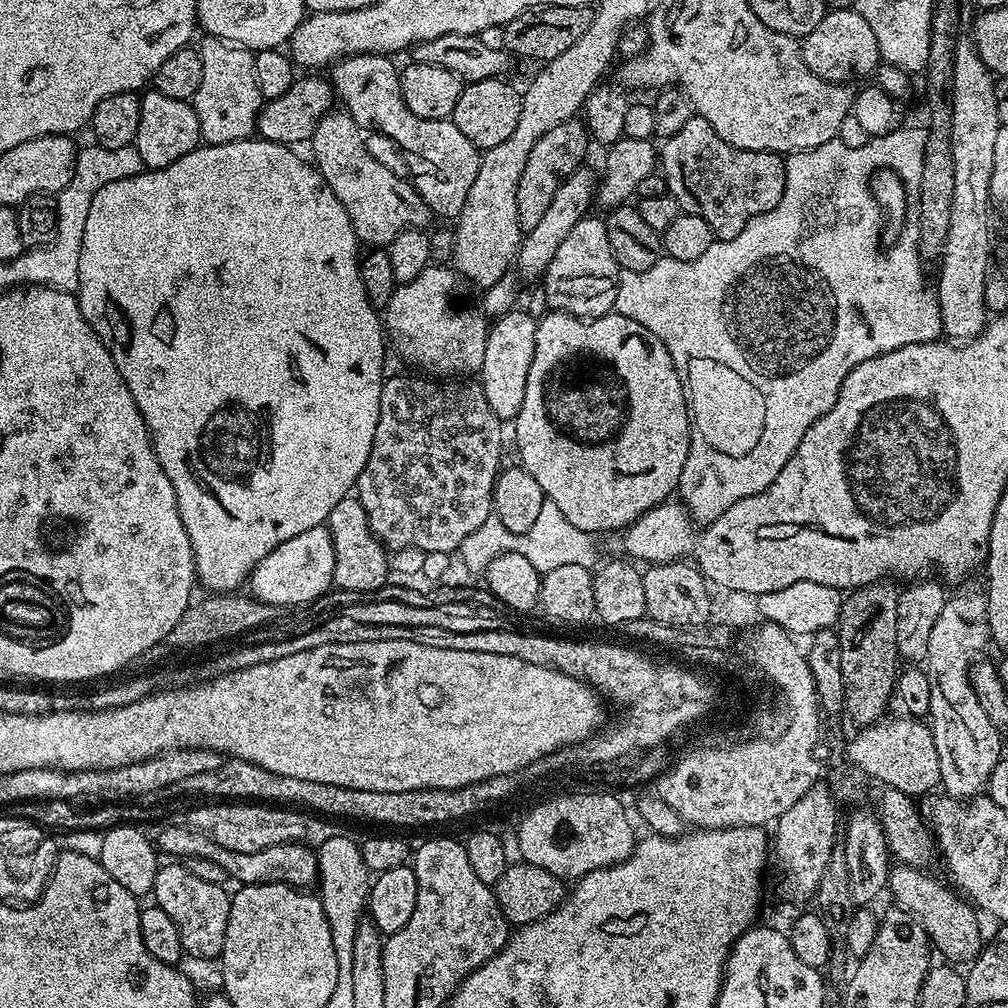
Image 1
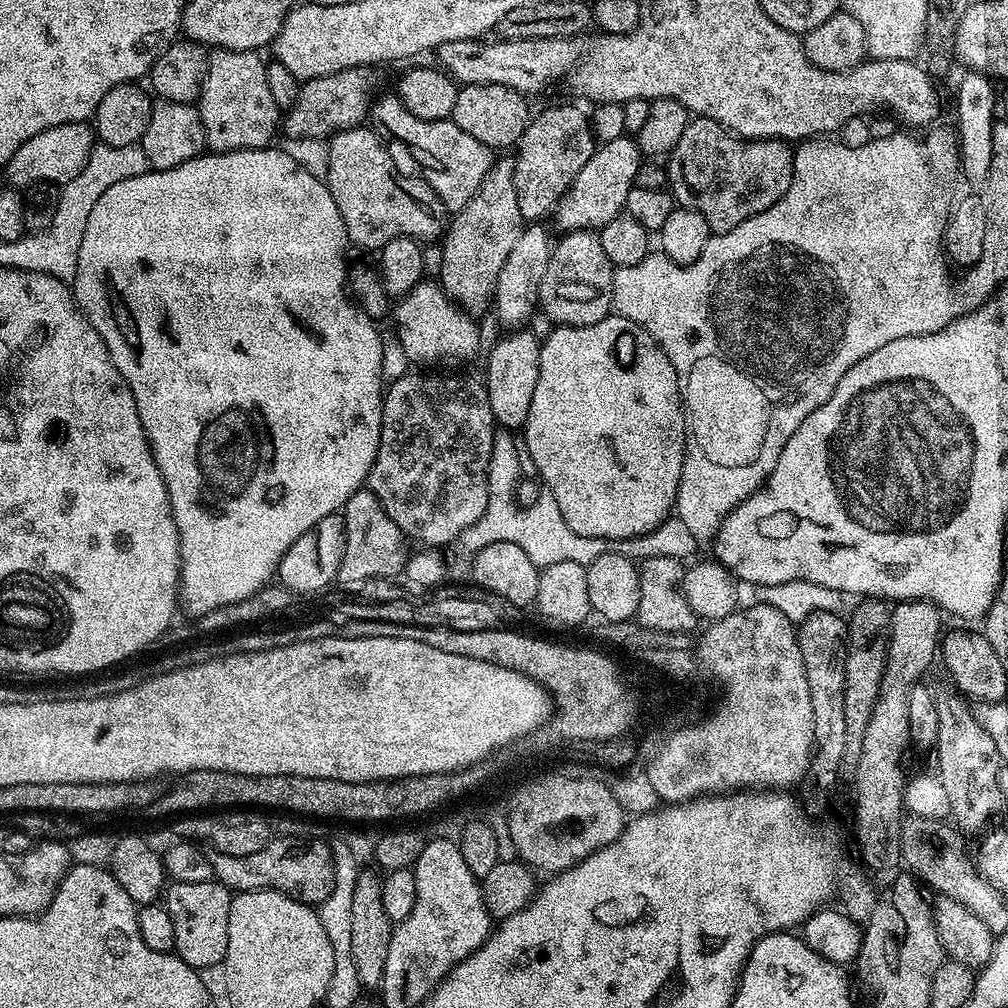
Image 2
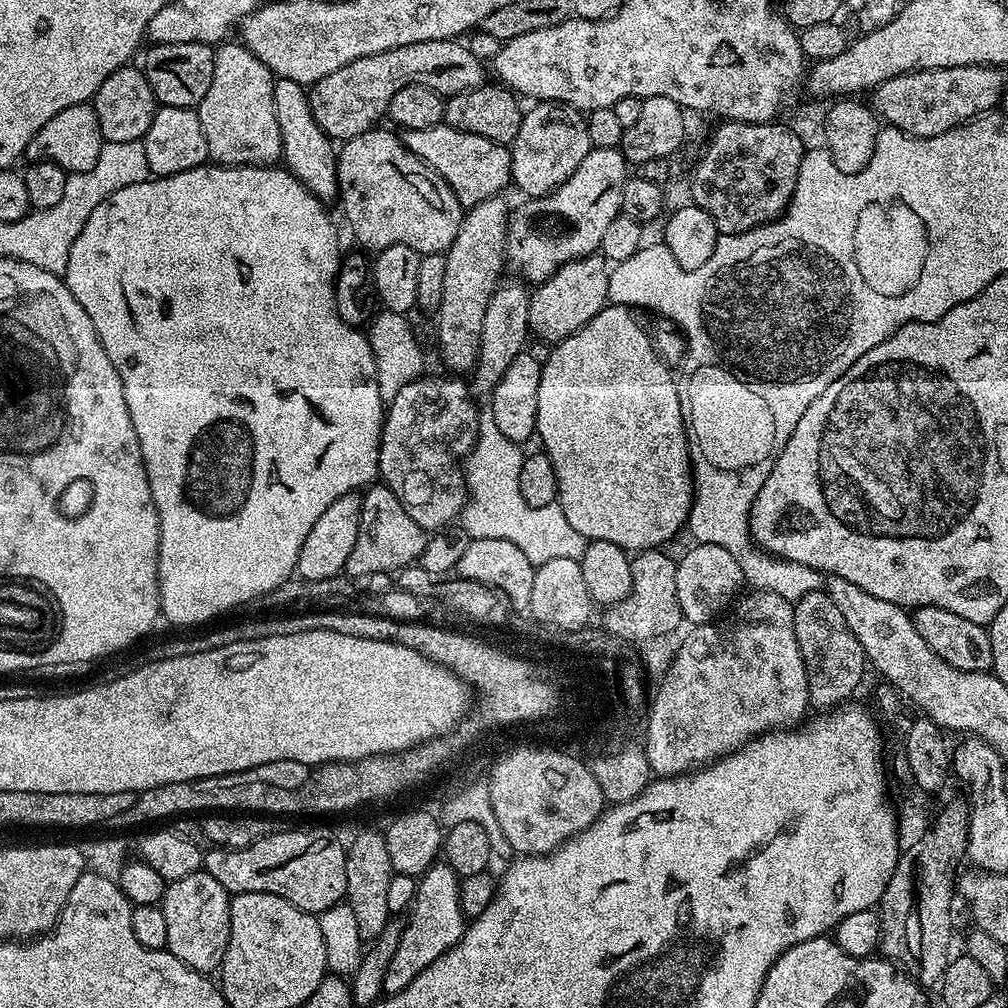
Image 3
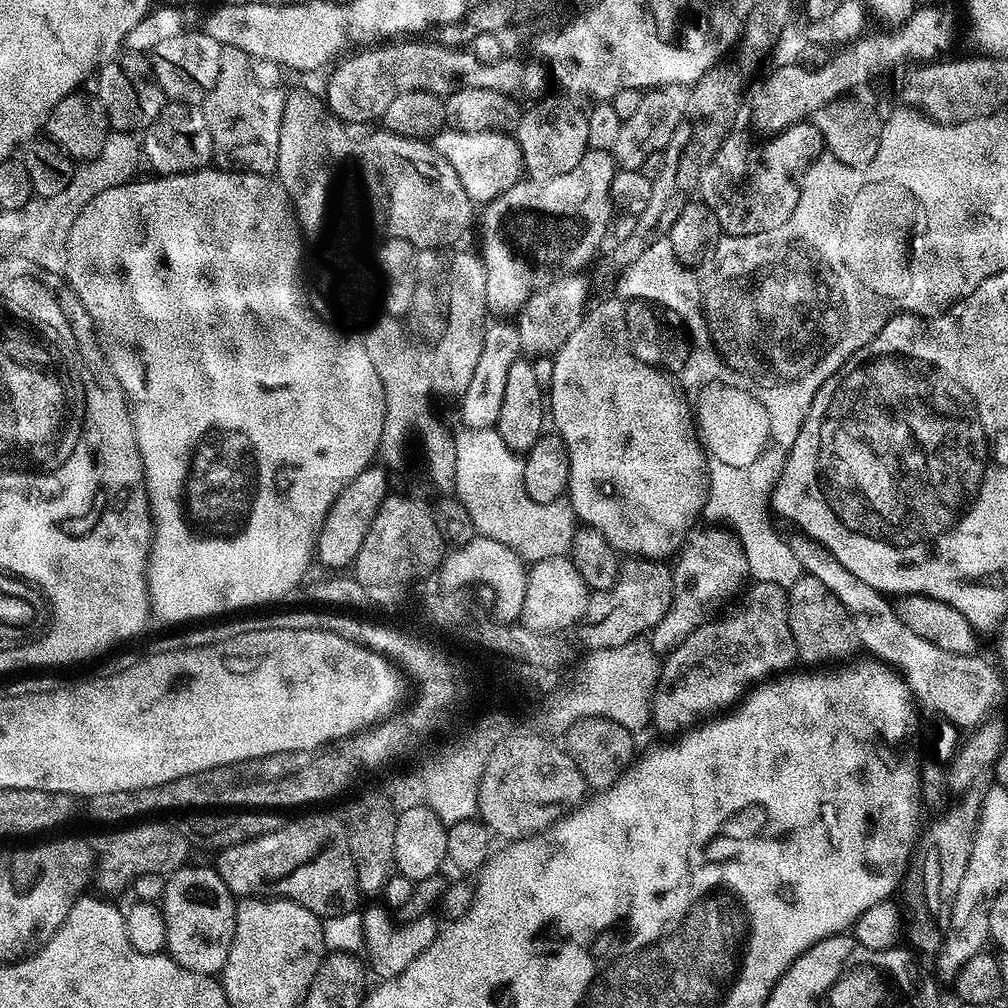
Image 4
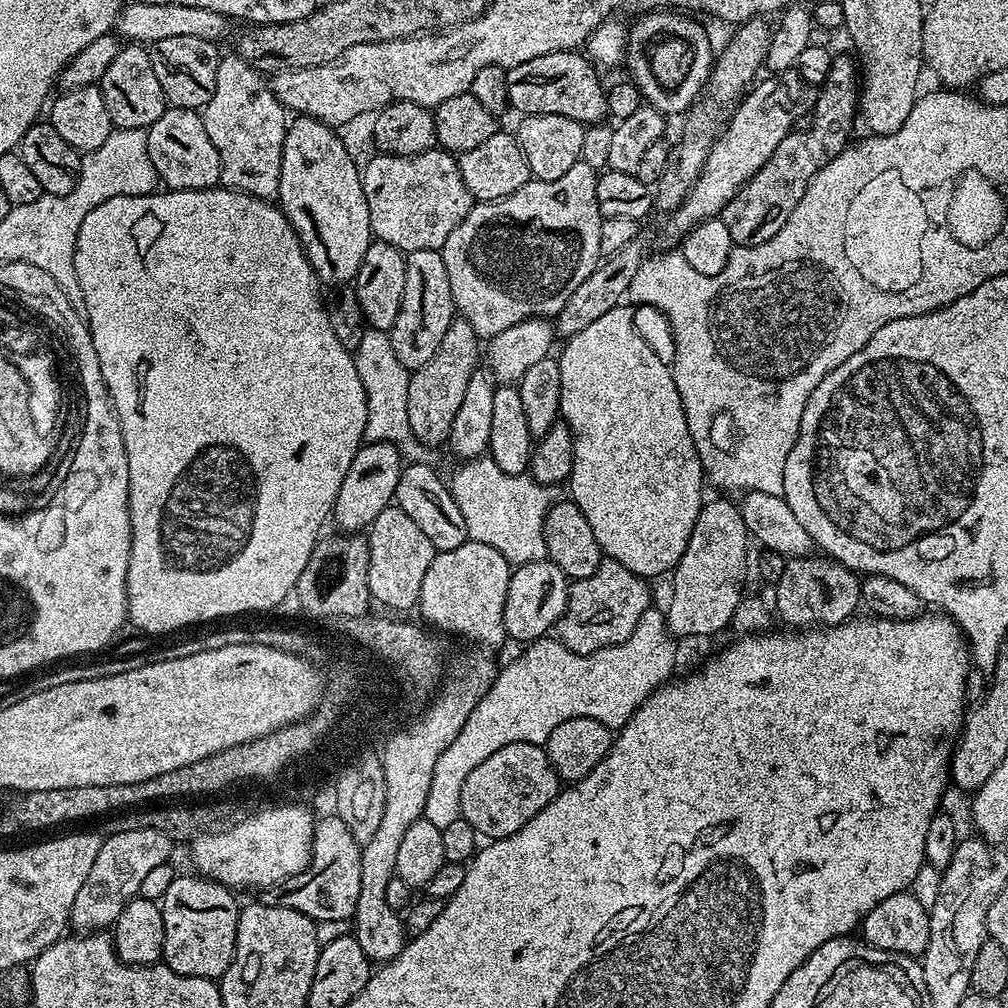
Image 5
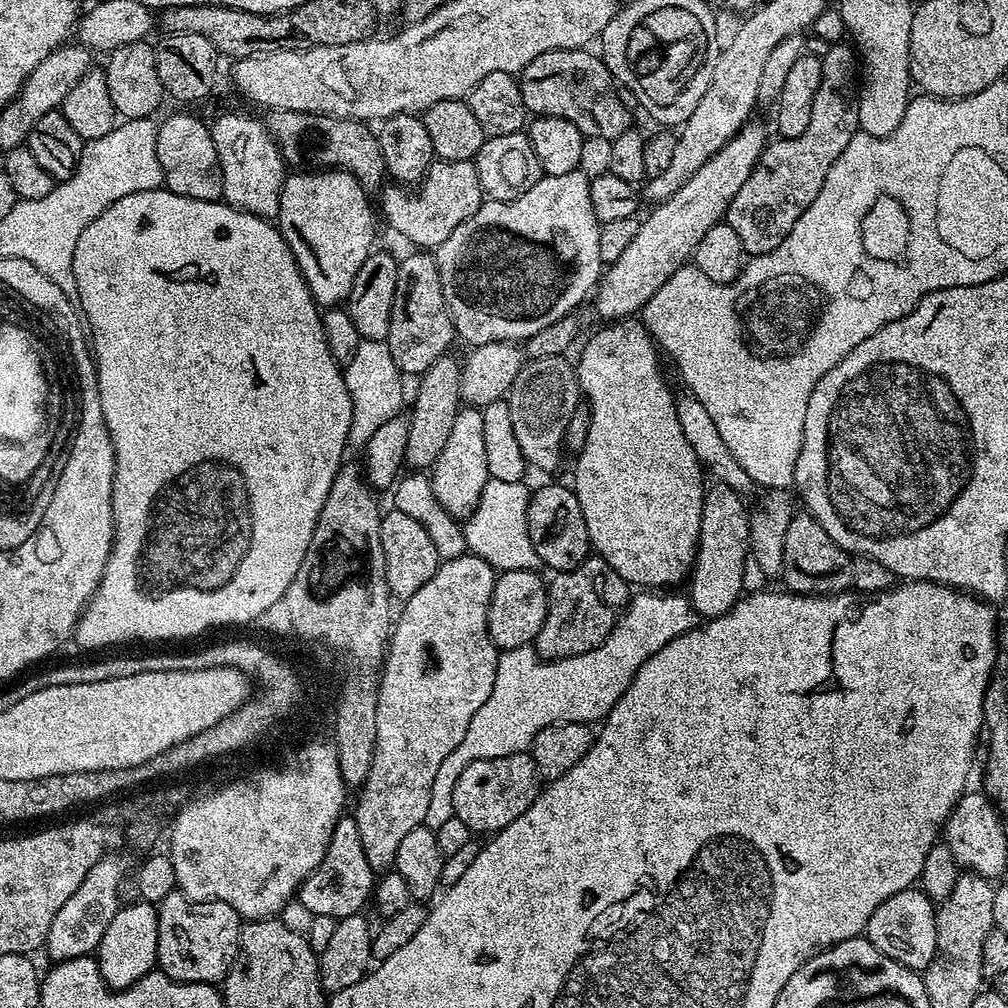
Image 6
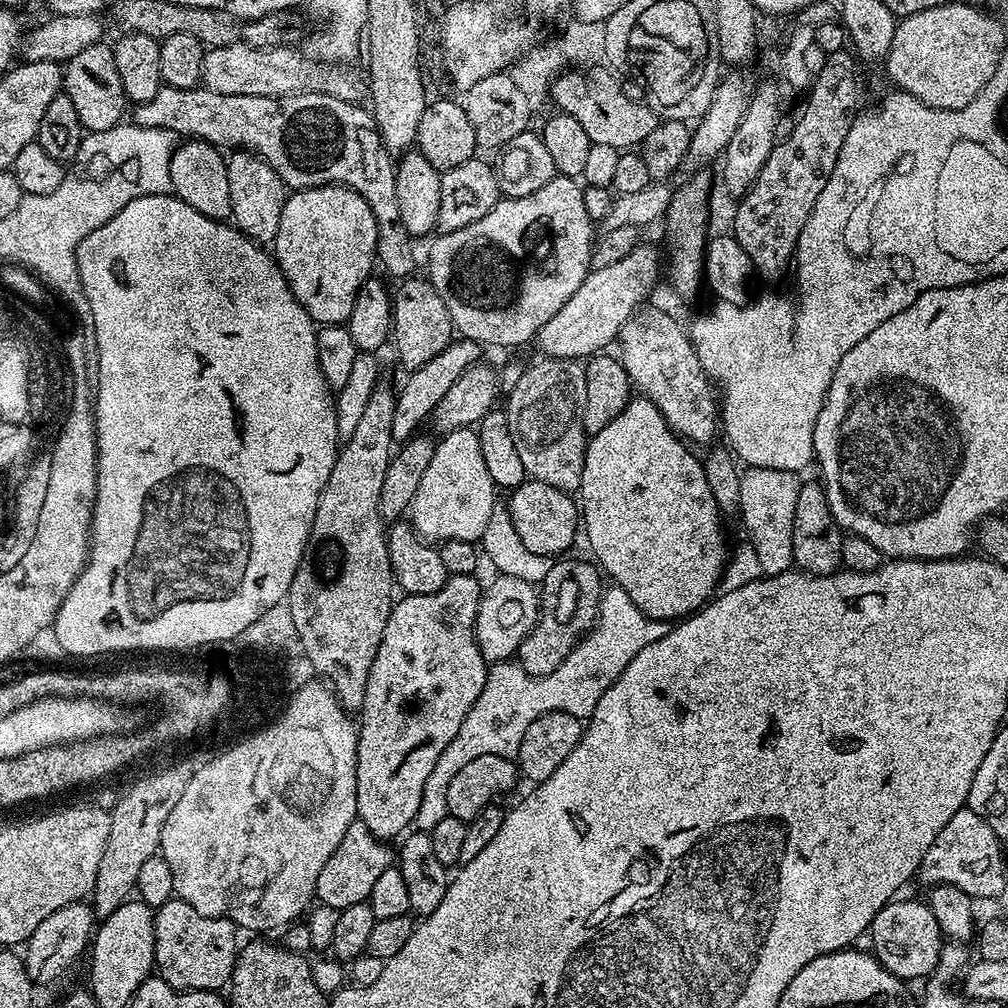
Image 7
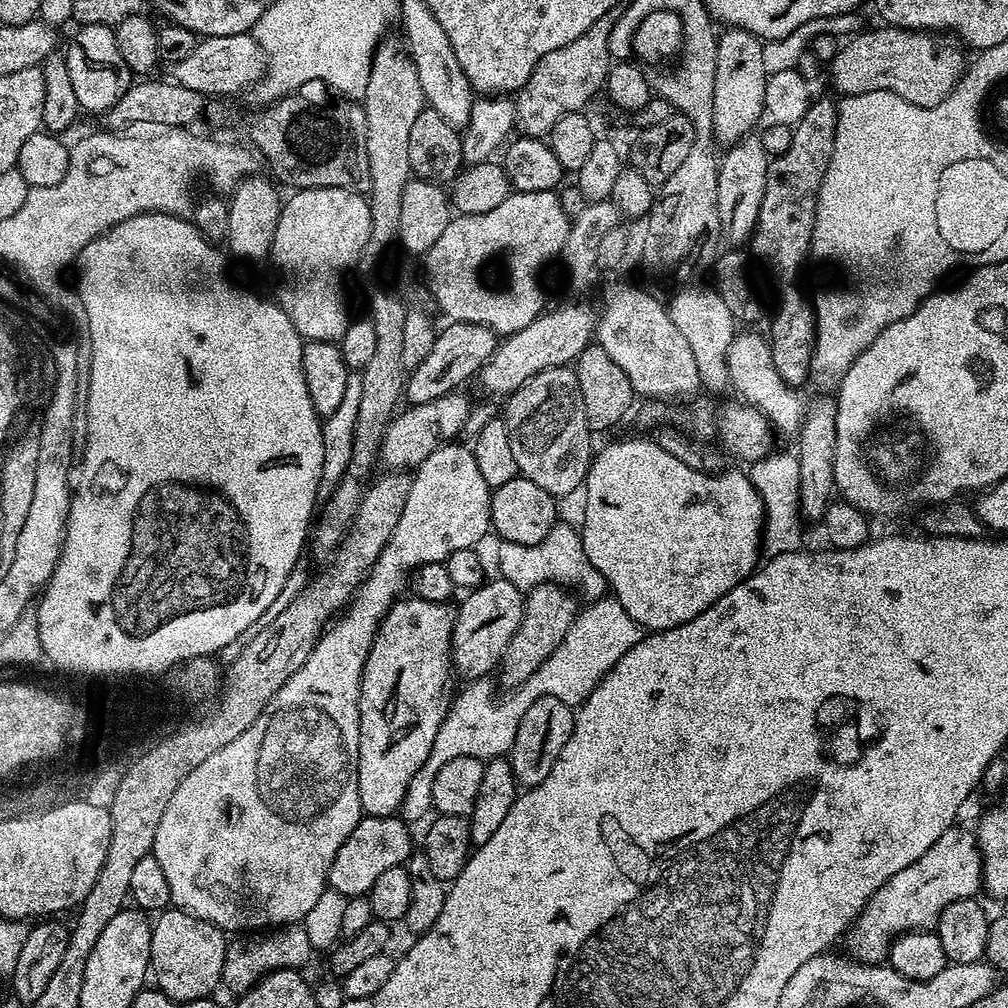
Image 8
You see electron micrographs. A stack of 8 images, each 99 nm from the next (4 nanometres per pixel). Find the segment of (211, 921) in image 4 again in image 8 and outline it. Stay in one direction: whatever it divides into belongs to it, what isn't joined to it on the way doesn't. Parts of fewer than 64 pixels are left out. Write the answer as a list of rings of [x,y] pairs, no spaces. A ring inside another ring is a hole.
[[[178,907],[165,908],[152,924],[150,976],[153,981],[156,979],[155,987],[171,1000],[180,1001],[181,1005],[191,1000],[209,999],[212,991],[221,987],[223,962],[229,943],[224,929],[202,918],[194,918],[194,914]]]

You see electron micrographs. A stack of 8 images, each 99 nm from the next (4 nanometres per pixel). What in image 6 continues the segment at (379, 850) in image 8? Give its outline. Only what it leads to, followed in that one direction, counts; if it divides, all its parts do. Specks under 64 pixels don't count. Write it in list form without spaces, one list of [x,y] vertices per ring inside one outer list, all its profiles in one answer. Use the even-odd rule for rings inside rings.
[[[341,815],[340,820],[334,826],[334,834],[328,843],[326,854],[319,866],[313,870],[300,884],[298,901],[302,907],[312,916],[354,916],[361,911],[364,903],[369,903],[374,892],[374,870],[370,862],[366,862],[366,850],[362,850],[362,838],[358,834],[358,826],[351,815]]]

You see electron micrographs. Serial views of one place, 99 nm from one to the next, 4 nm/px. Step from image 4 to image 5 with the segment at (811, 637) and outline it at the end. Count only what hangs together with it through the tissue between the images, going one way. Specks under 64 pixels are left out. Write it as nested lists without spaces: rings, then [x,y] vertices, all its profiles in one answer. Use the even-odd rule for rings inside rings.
[[[824,554],[791,557],[784,565],[781,577],[774,583],[774,590],[775,615],[779,619],[781,616],[788,623],[785,625],[792,630],[817,626],[832,628],[835,624],[845,624],[857,615],[856,607],[859,609],[862,604],[857,573]]]

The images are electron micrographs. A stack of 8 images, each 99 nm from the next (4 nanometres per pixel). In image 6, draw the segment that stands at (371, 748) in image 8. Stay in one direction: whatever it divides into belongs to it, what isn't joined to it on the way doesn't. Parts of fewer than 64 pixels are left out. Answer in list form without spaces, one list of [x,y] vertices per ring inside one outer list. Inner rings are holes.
[[[465,554],[453,560],[445,560],[434,574],[434,578],[430,578],[430,582],[426,582],[426,586],[422,586],[422,590],[418,590],[418,594],[403,601],[401,608],[404,609],[401,612],[399,609],[398,615],[395,617],[390,643],[386,649],[384,666],[380,674],[378,706],[376,707],[376,749],[370,766],[370,774],[364,779],[362,785],[364,793],[361,794],[360,801],[356,804],[356,812],[354,811],[358,834],[362,838],[362,850],[366,850],[366,862],[370,862],[373,870],[391,869],[396,863],[398,845],[401,844],[402,838],[406,838],[406,834],[410,834],[410,830],[423,825],[426,818],[426,806],[430,806],[430,786],[434,782],[434,774],[438,774],[438,766],[442,766],[442,758],[446,758],[446,754],[450,754],[450,750],[454,750],[454,746],[458,746],[458,742],[462,742],[462,737],[466,735],[466,730],[470,726],[470,718],[474,718],[474,714],[478,714],[482,702],[486,702],[486,698],[490,698],[490,690],[494,690],[495,670],[498,669],[498,649],[488,633],[488,611],[497,575],[495,568],[491,568],[482,558],[471,554]]]

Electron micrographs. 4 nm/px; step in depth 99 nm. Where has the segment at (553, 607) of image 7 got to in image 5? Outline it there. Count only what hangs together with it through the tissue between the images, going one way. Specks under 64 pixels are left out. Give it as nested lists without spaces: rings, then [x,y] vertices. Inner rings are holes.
[[[601,559],[598,570],[594,570],[590,578],[569,583],[566,610],[556,623],[555,635],[560,643],[580,656],[625,642],[638,625],[638,618],[653,607],[654,600],[648,584],[645,577],[634,574],[634,570],[626,570],[622,562]]]

